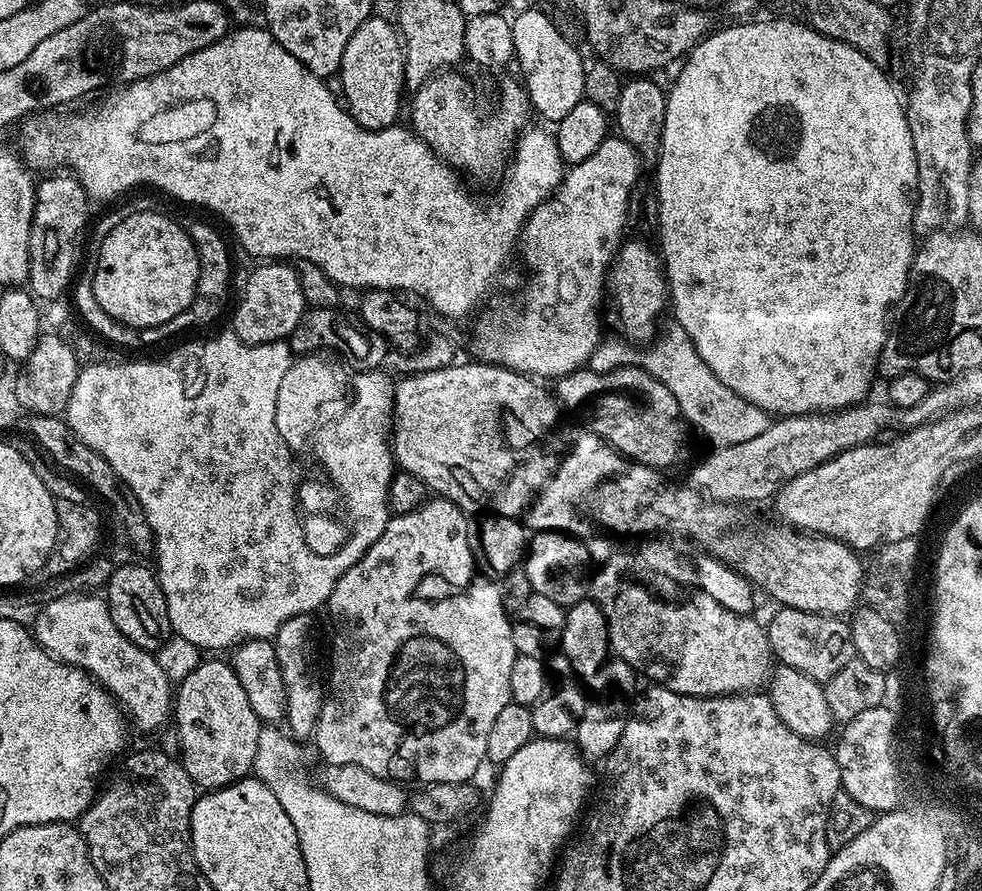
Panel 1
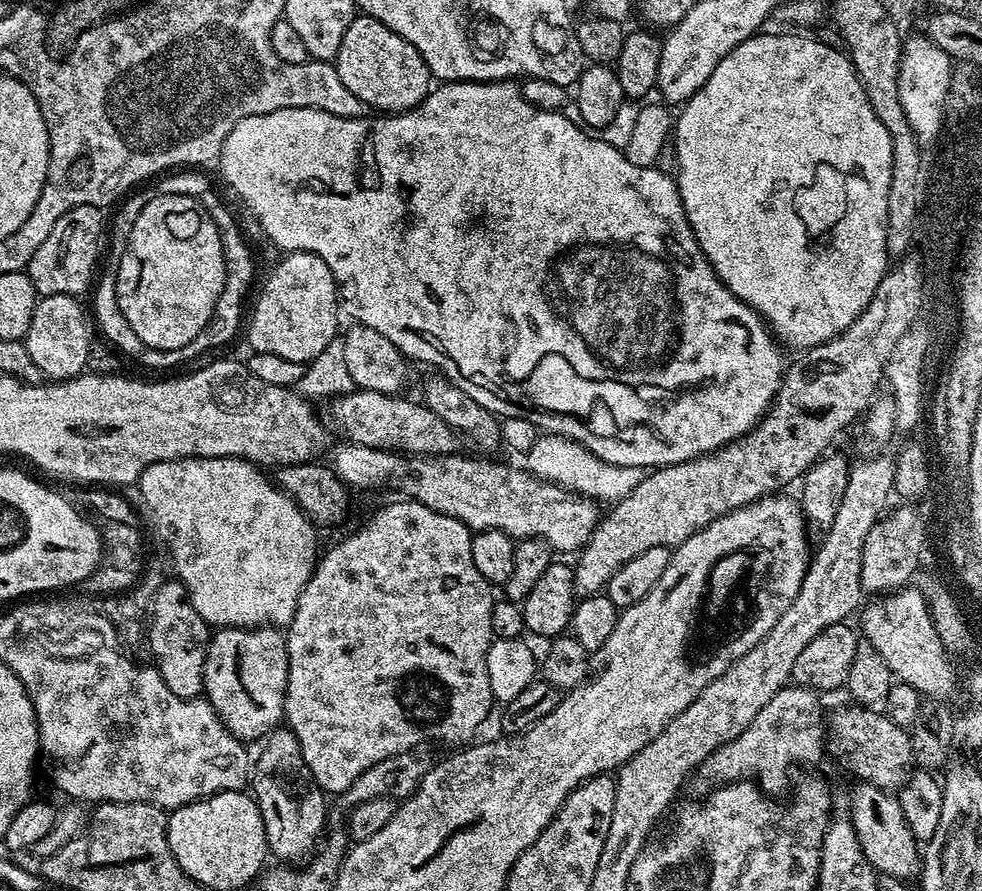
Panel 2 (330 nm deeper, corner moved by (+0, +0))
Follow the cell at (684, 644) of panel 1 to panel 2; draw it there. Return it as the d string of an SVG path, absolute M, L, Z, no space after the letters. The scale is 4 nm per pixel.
M851 707L840 708L833 716L831 713L826 724L827 755L833 756L842 767L853 772L857 781L885 790L903 788L914 768L912 743L907 731L899 728L883 711Z

